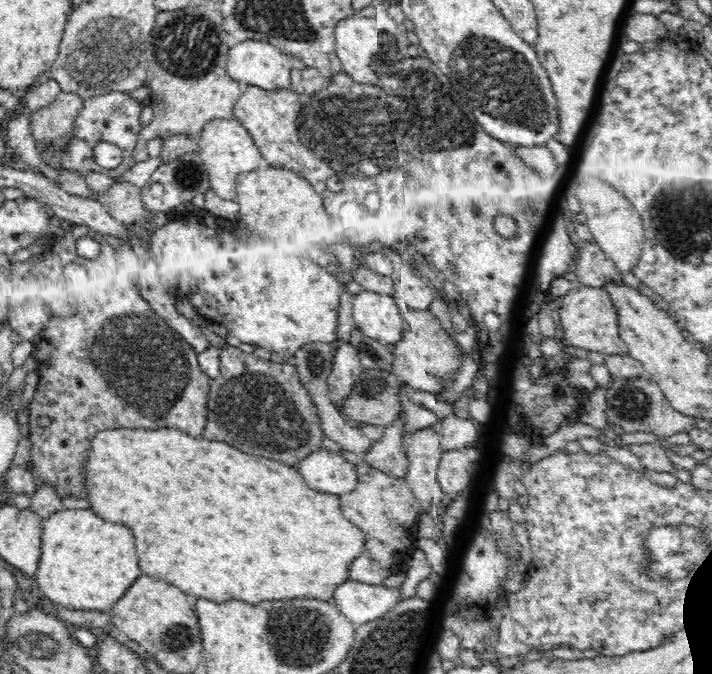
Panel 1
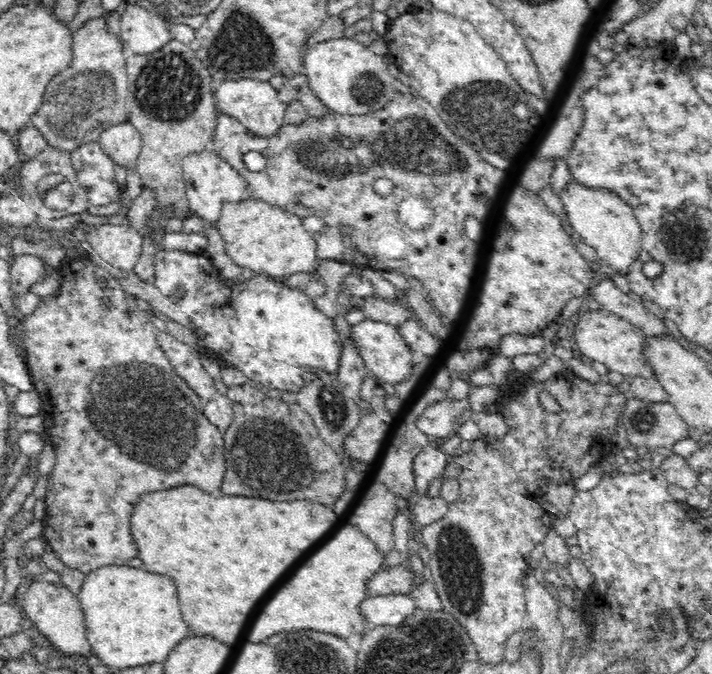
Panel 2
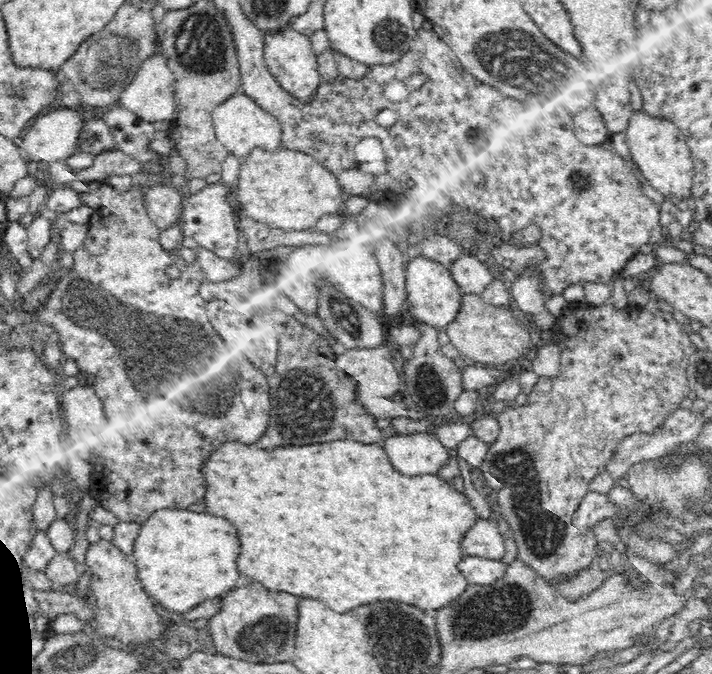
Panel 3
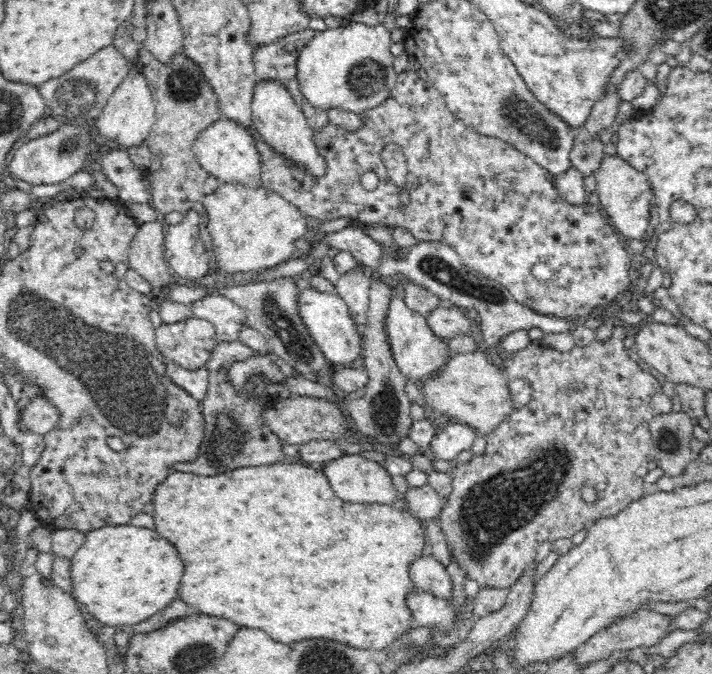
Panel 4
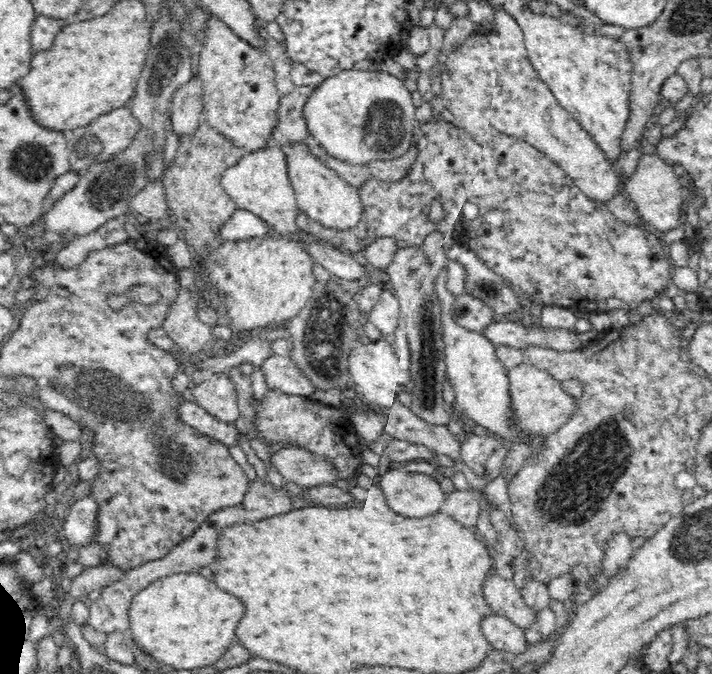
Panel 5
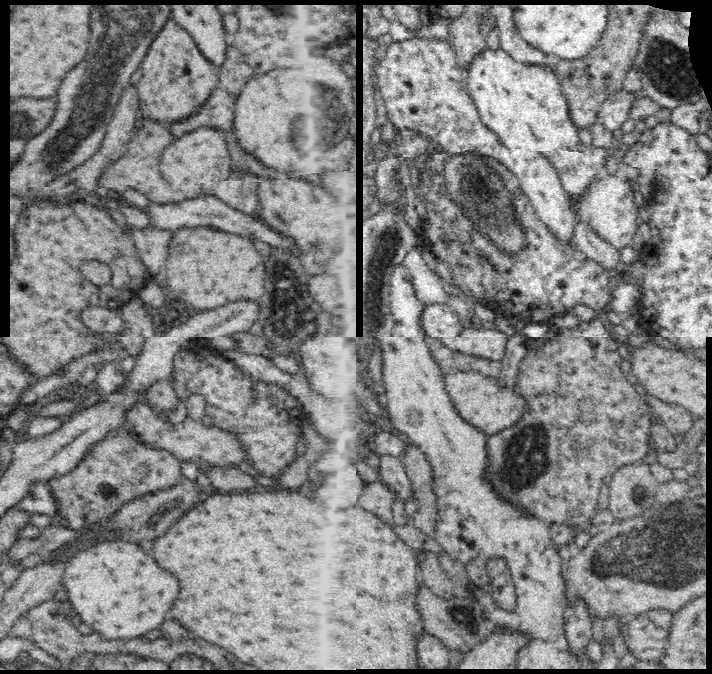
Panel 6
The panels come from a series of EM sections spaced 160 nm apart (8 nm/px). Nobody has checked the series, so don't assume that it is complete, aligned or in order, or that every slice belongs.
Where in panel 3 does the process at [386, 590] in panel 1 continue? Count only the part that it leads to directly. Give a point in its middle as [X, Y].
[479, 571]

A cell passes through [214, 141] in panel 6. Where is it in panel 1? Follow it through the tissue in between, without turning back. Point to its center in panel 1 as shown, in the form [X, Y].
[228, 149]

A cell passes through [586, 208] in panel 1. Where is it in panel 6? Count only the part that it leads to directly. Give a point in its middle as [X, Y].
[608, 207]

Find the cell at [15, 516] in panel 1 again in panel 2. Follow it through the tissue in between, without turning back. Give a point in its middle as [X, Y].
[55, 610]

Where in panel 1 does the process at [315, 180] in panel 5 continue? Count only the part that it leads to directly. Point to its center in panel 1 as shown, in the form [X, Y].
[259, 65]

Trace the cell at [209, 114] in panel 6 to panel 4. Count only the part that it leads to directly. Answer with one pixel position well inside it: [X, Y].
[276, 61]

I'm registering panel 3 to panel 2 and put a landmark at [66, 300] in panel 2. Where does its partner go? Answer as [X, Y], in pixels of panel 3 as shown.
[108, 253]

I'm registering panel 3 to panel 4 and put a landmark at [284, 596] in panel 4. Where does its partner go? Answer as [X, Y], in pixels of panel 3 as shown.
[356, 576]

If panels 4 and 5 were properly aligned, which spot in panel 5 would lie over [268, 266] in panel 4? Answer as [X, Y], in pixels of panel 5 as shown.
[299, 305]

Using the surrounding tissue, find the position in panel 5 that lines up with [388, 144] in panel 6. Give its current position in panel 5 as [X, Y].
[456, 162]

